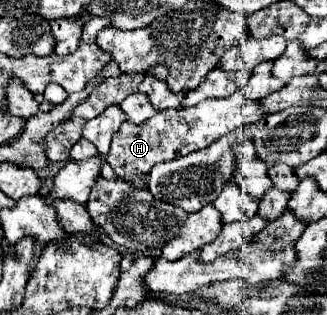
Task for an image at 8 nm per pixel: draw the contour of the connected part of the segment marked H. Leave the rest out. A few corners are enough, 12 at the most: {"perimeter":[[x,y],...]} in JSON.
{"perimeter":[[241,91],[125,121],[107,161],[133,181],[259,121]]}

